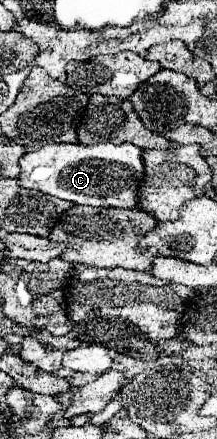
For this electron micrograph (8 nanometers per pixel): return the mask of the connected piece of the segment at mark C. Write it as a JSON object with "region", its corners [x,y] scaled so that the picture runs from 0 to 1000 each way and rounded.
{"region":[[[217,328],[152,346],[124,346],[97,369],[88,419],[124,433],[180,433],[226,446],[309,456],[373,469],[512,469],[512,474],[622,474],[641,415],[659,405],[650,346],[613,328]]]}

